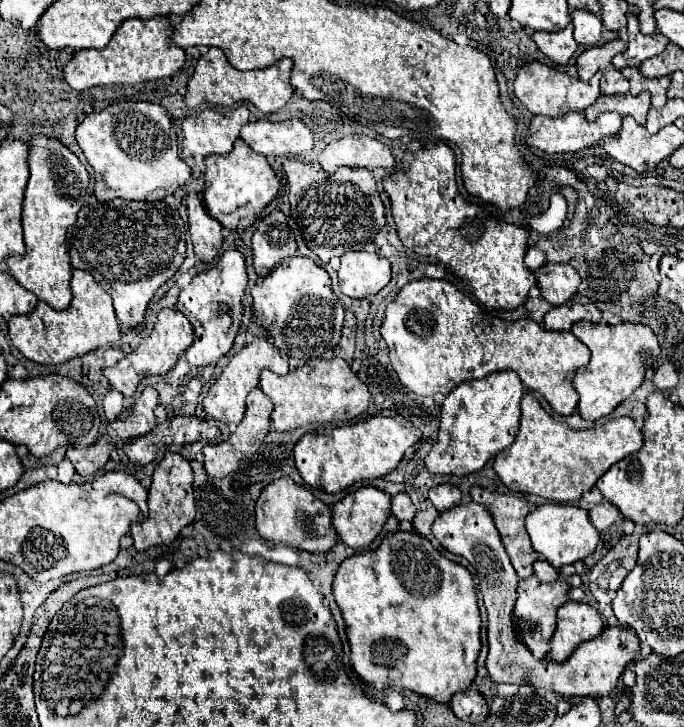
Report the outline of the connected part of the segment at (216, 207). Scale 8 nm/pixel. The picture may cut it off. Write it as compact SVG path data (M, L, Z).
M237 139L233 145L233 151L227 155L209 155L205 159L205 191L203 191L203 201L205 207L209 211L209 215L213 219L217 219L223 227L227 229L245 229L251 227L257 217L261 215L261 211L273 201L273 197L279 191L279 181L271 169L271 165L267 163L267 159L263 155L257 155L255 151L249 149L249 145L243 139Z

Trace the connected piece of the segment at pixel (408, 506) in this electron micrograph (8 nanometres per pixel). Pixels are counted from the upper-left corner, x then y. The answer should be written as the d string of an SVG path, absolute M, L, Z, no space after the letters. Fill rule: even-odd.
M397 493L391 497L391 513L399 519L399 521L411 521L415 517L415 505L411 503L407 493Z

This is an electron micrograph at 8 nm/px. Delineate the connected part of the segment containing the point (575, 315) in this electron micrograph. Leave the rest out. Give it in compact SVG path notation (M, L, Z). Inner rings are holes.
M561 305L561 307L553 307L543 323L545 323L545 329L553 331L553 325L555 329L569 329L575 321L581 321L581 319L587 319L587 317L581 317L579 313L579 305Z

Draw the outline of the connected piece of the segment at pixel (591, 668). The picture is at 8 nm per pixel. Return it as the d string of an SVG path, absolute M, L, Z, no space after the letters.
M473 501L467 505L457 505L437 517L437 521L433 523L433 535L447 551L465 557L477 571L483 603L489 613L489 653L485 663L491 681L531 685L535 689L553 691L563 697L605 697L613 693L623 669L639 655L639 639L635 637L635 631L625 627L607 627L595 639L581 643L563 663L557 663L549 657L535 659L515 631L513 609L519 577L509 561L509 555L503 547L503 541L499 539L499 531L489 511Z

